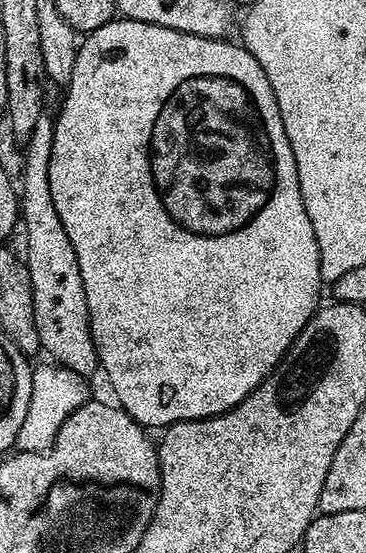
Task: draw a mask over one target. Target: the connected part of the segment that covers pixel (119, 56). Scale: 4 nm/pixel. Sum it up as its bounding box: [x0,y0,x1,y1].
[48,17,325,429]

